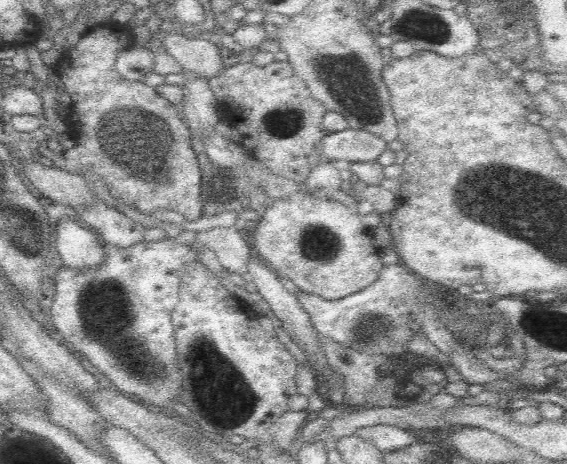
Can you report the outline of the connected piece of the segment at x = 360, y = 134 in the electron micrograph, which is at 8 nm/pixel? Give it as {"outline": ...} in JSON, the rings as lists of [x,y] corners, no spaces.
{"outline":[[[349,127],[328,133],[318,145],[321,155],[335,162],[347,160],[351,163],[375,161],[387,149],[387,143],[382,137],[367,130]]]}

